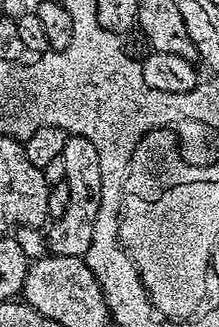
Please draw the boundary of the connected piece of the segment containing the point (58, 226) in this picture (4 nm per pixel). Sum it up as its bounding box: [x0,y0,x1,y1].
[46,135,102,257]

